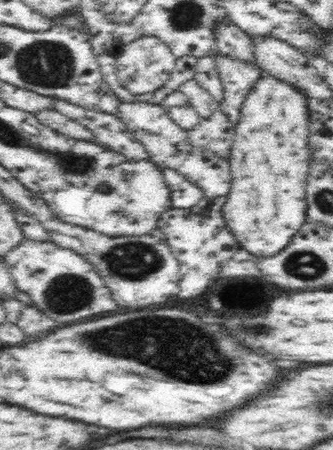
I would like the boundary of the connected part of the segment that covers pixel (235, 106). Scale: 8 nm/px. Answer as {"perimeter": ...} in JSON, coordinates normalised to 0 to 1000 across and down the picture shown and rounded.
{"perimeter":[[[655,111],[631,113],[631,122],[646,124],[655,136],[652,158],[664,164],[670,189],[670,222],[649,231],[652,253],[679,251],[670,258],[709,273],[721,260],[727,220],[751,207],[757,191],[787,169],[787,156],[772,142],[694,129],[655,118]]]}

